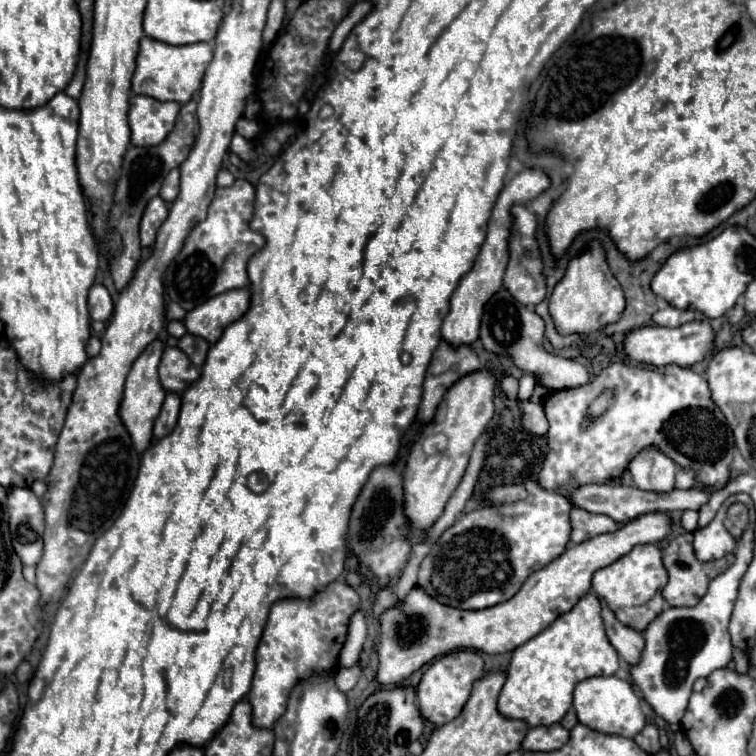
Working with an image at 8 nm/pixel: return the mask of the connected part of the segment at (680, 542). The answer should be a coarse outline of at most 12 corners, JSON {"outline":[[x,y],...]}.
{"outline":[[683,533],[663,549],[671,607],[695,607],[723,561],[697,561],[693,535]]}

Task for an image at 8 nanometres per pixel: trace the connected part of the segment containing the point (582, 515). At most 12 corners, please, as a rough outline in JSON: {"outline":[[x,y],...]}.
{"outline":[[573,507],[571,543],[583,543],[619,525],[597,513]]}

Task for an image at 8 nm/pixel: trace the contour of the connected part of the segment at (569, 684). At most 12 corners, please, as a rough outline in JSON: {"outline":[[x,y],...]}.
{"outline":[[599,599],[513,651],[499,711],[559,723],[579,681],[613,675]]}

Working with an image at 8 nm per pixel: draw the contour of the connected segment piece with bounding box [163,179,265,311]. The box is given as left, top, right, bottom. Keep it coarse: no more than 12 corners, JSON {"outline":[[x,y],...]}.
{"outline":[[217,187],[165,269],[185,311],[249,285],[255,189]]}

